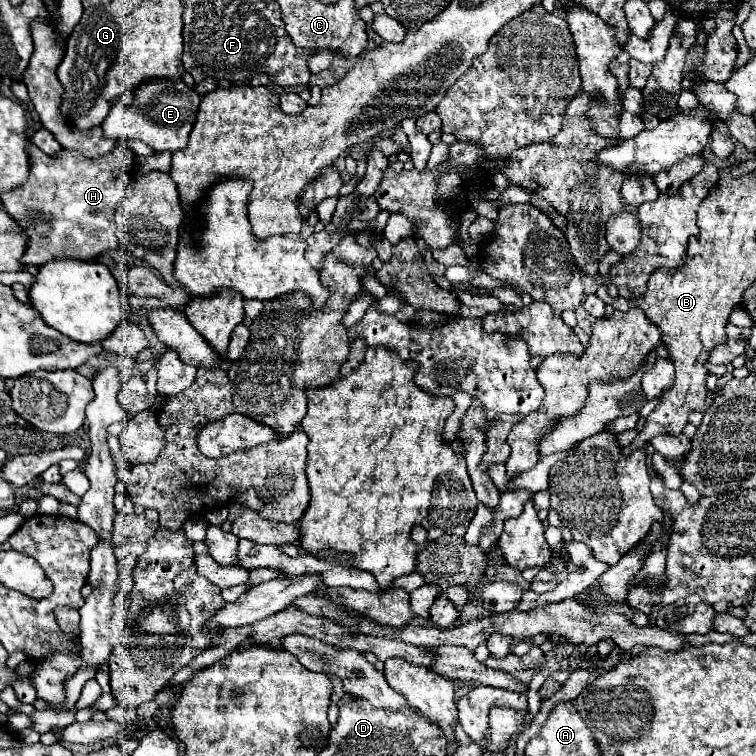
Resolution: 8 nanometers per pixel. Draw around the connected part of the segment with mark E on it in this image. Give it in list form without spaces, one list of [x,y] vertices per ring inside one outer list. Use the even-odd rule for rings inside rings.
[[[151,78],[147,82],[141,82],[133,92],[133,104],[129,108],[121,106],[119,102],[113,102],[107,118],[103,120],[103,136],[113,140],[125,140],[125,138],[137,138],[149,144],[153,150],[163,152],[175,152],[187,146],[189,132],[195,124],[197,108],[199,108],[201,96],[193,92],[181,78]]]

